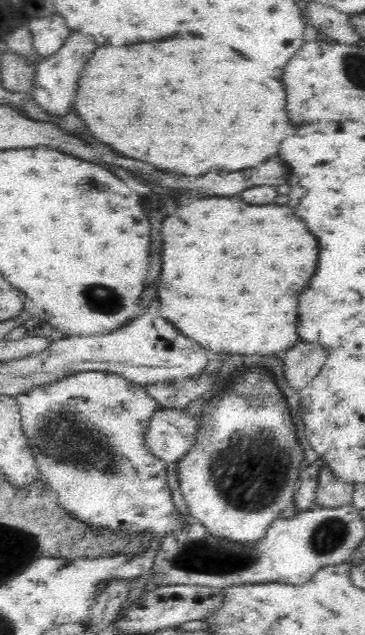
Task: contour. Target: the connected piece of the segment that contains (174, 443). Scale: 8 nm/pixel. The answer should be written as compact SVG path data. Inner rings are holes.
M160 408L150 418L144 441L153 456L176 462L194 443L199 420L181 409Z

